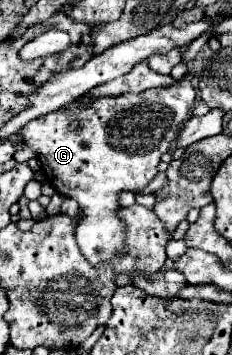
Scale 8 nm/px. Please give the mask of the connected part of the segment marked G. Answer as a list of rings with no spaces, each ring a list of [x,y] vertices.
[[[189,79],[175,87],[147,89],[119,97],[99,97],[93,101],[75,99],[65,109],[57,109],[21,127],[21,139],[37,153],[45,179],[63,197],[79,203],[81,217],[75,227],[75,241],[91,265],[113,263],[125,253],[127,227],[119,217],[119,197],[123,191],[137,193],[157,175],[161,155],[177,141],[183,121],[187,121],[195,101]]]

